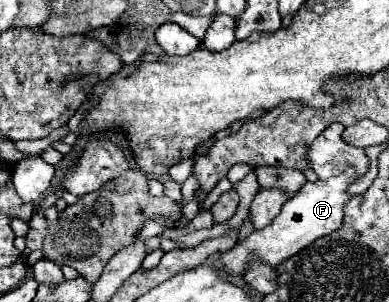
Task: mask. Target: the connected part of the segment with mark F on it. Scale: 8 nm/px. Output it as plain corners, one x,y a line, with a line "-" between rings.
349,164
339,176
333,176
329,180
317,180
317,182
307,182
293,198
289,198
279,216
265,226
265,230
257,230
257,234
251,234
243,242
237,242
229,252
221,254
221,264
225,266
227,272
233,274
243,274
245,272
245,260
249,254
259,254
263,262
267,262
271,268
275,268
281,260
291,258
305,246
309,246
313,240
327,236
343,226
343,216
345,216
345,206
351,200
351,194
347,192
351,184
359,180
357,168

